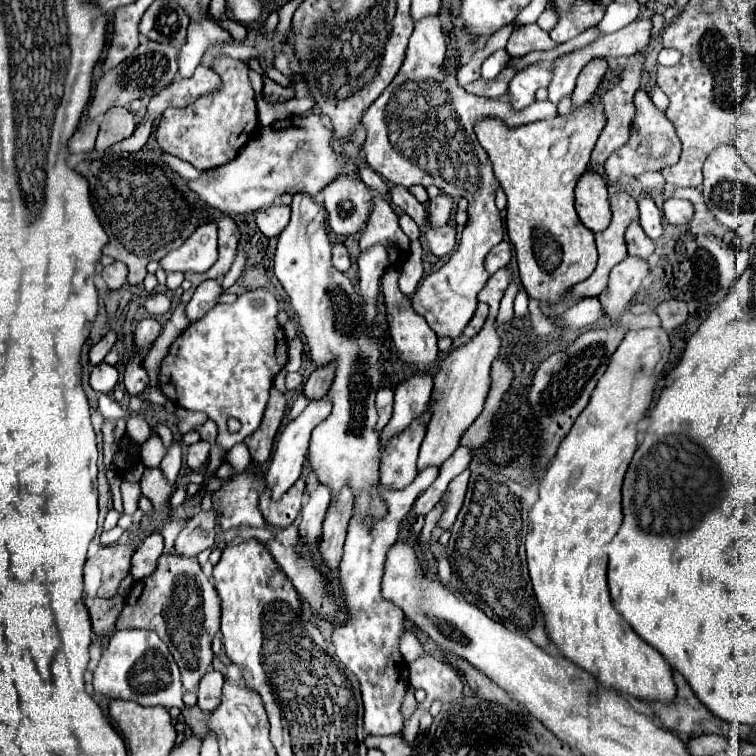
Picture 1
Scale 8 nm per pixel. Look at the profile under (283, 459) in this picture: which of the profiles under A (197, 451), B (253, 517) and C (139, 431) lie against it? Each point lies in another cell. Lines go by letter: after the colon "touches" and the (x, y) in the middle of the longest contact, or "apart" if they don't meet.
A: apart
B: touches (265, 483)
C: apart

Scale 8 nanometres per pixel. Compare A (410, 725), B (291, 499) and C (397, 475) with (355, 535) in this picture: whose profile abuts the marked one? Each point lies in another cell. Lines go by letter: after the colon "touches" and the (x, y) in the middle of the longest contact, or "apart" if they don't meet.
A: touches (408, 675)
B: apart
C: touches (401, 488)

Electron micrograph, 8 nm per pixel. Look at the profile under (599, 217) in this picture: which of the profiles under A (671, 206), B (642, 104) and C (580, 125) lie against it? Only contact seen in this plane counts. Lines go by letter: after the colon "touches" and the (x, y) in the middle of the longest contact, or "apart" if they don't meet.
A: apart
B: touches (605, 178)
C: touches (574, 205)

